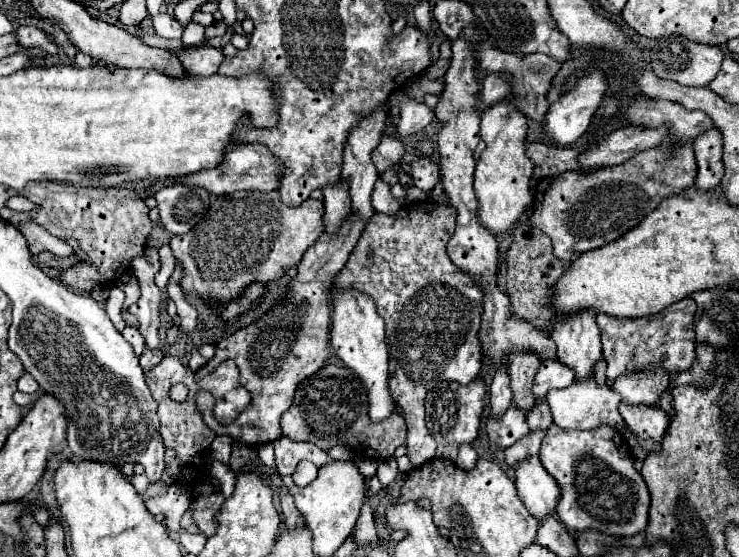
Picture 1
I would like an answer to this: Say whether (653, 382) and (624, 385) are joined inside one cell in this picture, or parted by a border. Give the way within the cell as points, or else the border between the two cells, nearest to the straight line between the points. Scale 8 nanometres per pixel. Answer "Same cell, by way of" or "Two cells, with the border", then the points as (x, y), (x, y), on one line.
Same cell, by way of (627, 389)

